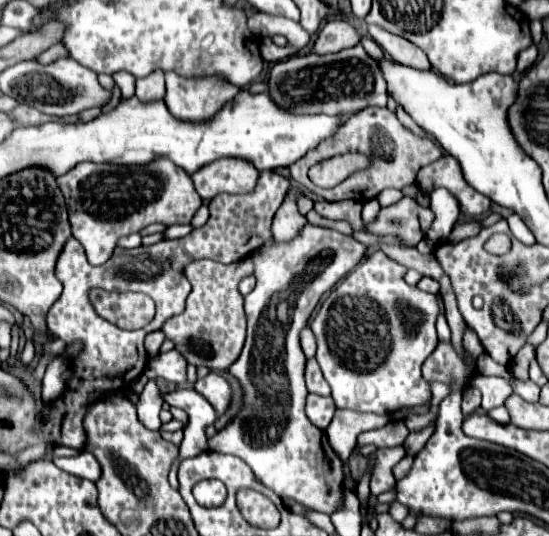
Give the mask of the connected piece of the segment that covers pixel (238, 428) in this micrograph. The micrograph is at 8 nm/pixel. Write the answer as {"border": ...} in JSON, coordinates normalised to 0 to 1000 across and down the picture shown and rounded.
{"border":[[[561,416],[536,450],[499,453],[495,461],[474,461],[470,468],[455,472],[455,483],[463,491],[459,513],[466,517],[466,535],[444,554],[452,629],[437,666],[415,688],[444,726],[444,759],[415,797],[397,804],[383,819],[386,841],[430,849],[441,860],[448,860],[463,886],[474,894],[474,901],[492,909],[514,931],[539,931],[557,946],[594,961],[601,961],[623,931],[623,860],[601,838],[594,808],[572,797],[554,771],[561,726],[554,715],[557,666],[546,647],[546,618],[554,614],[583,554],[594,543],[601,543],[663,479],[663,468],[667,457],[645,450],[638,438],[623,438],[608,427],[576,424]]]}

